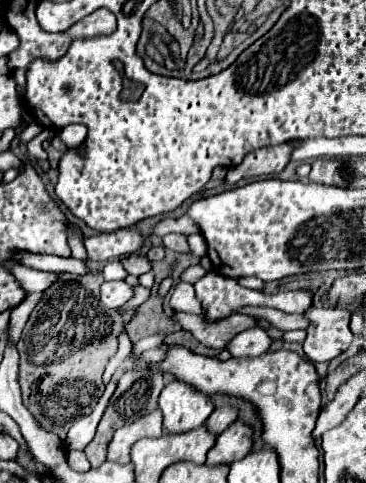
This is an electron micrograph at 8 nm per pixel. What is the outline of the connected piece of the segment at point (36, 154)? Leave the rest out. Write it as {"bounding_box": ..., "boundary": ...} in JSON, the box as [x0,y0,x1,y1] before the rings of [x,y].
{"bounding_box":[27,129,51,161],"boundary":[[[45,129],[45,131],[41,131],[37,137],[33,137],[33,139],[27,143],[27,151],[29,151],[29,157],[31,157],[31,159],[39,159],[39,161],[45,161],[45,159],[47,159],[47,153],[45,153],[45,149],[43,149],[43,141],[49,139],[49,137],[51,137],[51,133]]]}

